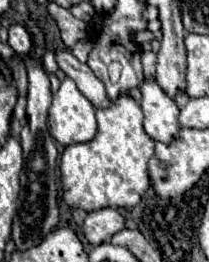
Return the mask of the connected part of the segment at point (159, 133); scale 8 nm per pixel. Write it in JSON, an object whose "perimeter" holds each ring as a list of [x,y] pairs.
{"perimeter":[[[142,79],[142,111],[144,111],[144,131],[162,143],[172,141],[174,133],[178,133],[178,105],[172,97],[164,93],[164,89],[156,83],[156,79]]]}

